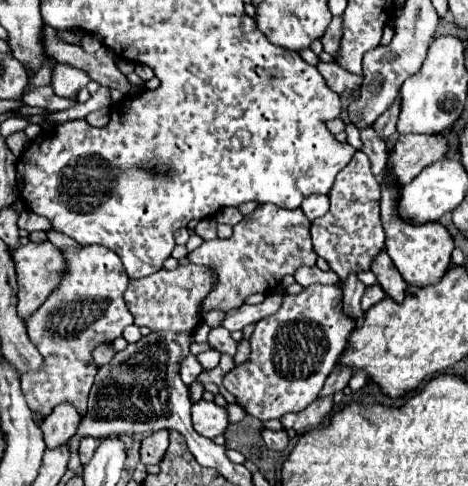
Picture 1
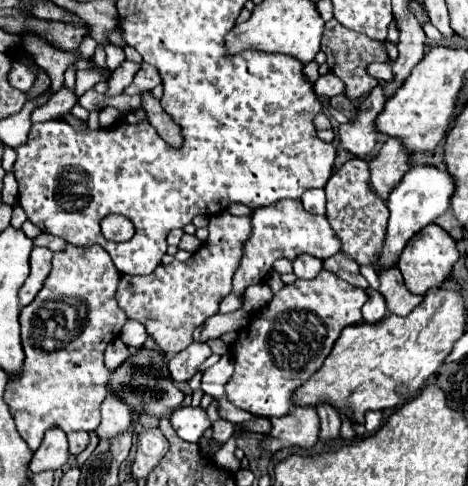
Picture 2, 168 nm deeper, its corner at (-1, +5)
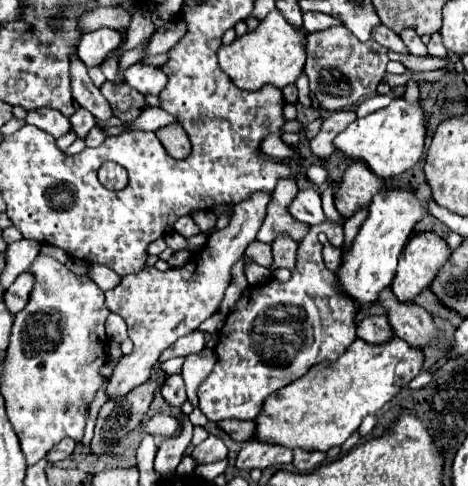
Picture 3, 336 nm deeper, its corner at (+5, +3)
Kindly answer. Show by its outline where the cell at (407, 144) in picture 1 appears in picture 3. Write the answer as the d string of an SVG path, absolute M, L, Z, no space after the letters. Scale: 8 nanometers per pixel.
M354 162L342 176L340 190L334 194L336 208L344 218L350 218L360 208L372 202L372 196L384 188L384 180L376 176L366 164Z

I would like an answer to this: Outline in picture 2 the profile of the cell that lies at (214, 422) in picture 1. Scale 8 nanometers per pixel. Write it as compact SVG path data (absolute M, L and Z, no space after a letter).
M186 406L186 408L174 410L170 416L170 424L182 440L192 444L198 444L198 438L202 438L204 430L212 426L206 416L206 410L202 410L200 406L198 408Z

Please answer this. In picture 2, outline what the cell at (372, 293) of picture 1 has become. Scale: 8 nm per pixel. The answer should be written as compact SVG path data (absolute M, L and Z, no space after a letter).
M368 288L366 294L368 294L368 302L366 302L366 306L362 308L362 314L364 314L364 320L366 320L366 322L376 324L376 322L380 322L382 318L388 316L388 310L386 310L384 298L382 298L382 294L378 294L378 290Z

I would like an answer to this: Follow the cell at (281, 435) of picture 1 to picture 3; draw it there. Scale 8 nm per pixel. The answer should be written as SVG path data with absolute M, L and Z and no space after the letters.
M224 420L224 422L218 422L218 426L226 434L230 434L236 442L252 440L254 438L254 430L256 430L256 424L250 422L250 420Z

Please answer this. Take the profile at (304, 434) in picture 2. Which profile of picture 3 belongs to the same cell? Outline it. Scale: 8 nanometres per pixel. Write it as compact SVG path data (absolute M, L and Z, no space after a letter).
M248 440L244 442L236 466L242 470L252 470L252 468L266 468L274 464L290 464L292 462L292 448L284 448L280 444L268 444L260 440Z

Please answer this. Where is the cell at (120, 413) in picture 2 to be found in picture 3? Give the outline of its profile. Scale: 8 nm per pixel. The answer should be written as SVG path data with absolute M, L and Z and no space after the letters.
M256 192L244 204L238 204L230 224L222 230L214 230L208 236L204 250L194 252L190 262L182 268L168 268L166 272L160 272L154 266L148 266L142 272L124 276L116 288L106 292L106 306L110 312L126 320L130 340L134 342L132 354L124 356L110 376L106 388L108 400L120 400L120 396L126 396L134 386L144 384L150 378L150 368L158 362L166 348L170 348L180 336L194 332L206 318L216 314L230 284L232 266L244 256L246 248L256 238L256 232L266 216L268 200L270 194Z

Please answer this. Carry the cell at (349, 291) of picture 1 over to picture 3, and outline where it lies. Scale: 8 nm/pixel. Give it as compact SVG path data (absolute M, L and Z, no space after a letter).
M318 234L318 238L320 238L320 242L324 244L324 264L326 264L326 268L328 270L332 270L332 272L338 272L340 270L340 264L342 264L342 250L340 248L334 248L328 240L326 240L326 236L324 234Z

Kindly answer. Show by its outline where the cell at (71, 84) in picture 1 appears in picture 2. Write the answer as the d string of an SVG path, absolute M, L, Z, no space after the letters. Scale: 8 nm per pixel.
M62 86L62 90L56 92L44 106L32 112L32 122L36 124L36 122L46 122L46 120L66 120L74 104L76 104L74 92Z

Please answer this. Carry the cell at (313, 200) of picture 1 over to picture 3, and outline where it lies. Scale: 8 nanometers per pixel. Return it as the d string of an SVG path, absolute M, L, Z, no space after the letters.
M314 188L300 190L294 198L294 202L290 204L290 212L296 220L306 222L310 226L324 222L324 212L322 212L322 202L320 202L318 190L314 190Z

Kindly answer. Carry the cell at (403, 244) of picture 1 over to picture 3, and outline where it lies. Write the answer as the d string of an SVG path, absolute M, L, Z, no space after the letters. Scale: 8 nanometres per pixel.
M414 234L398 260L398 270L392 282L392 292L396 294L396 298L400 302L414 300L432 284L436 272L448 262L450 254L450 246L438 234Z

